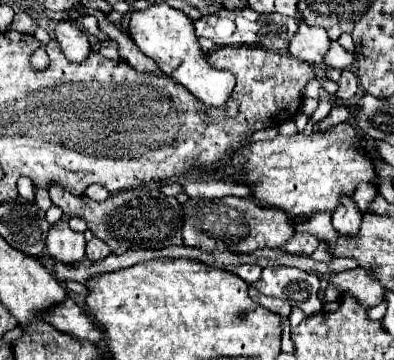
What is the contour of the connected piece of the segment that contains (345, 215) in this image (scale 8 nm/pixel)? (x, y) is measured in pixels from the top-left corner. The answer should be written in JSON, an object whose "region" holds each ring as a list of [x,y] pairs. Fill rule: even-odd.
{"region":[[[341,198],[341,204],[333,212],[333,226],[339,234],[357,234],[363,212],[353,198]]]}

